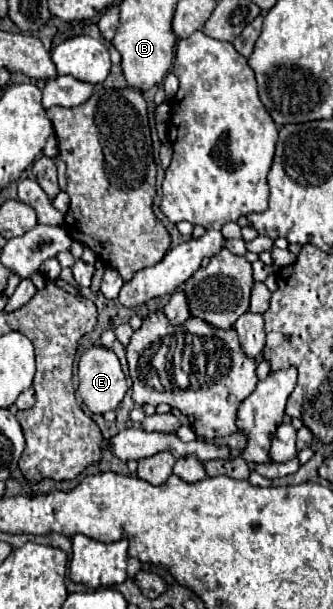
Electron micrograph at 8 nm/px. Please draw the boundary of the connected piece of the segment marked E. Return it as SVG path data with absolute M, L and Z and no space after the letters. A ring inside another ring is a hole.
M87 347L79 359L79 393L93 413L117 409L127 393L125 375L113 349Z

